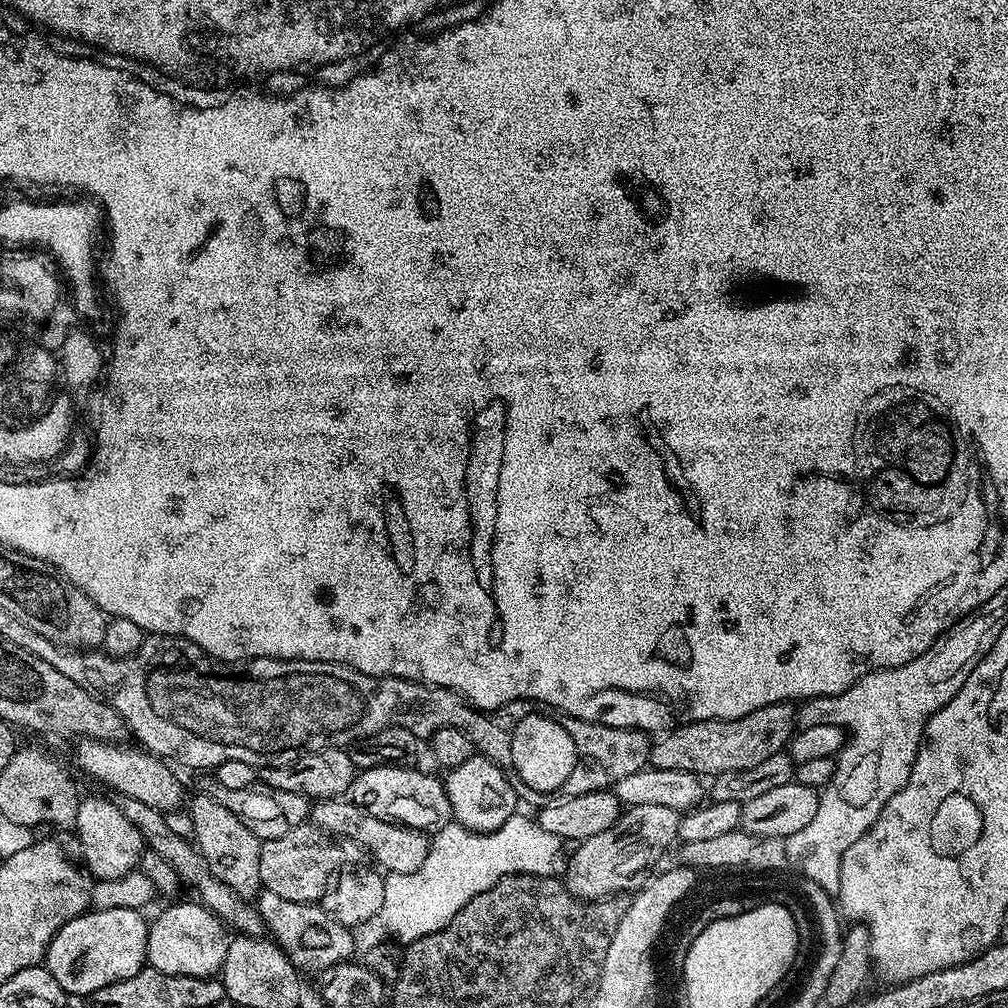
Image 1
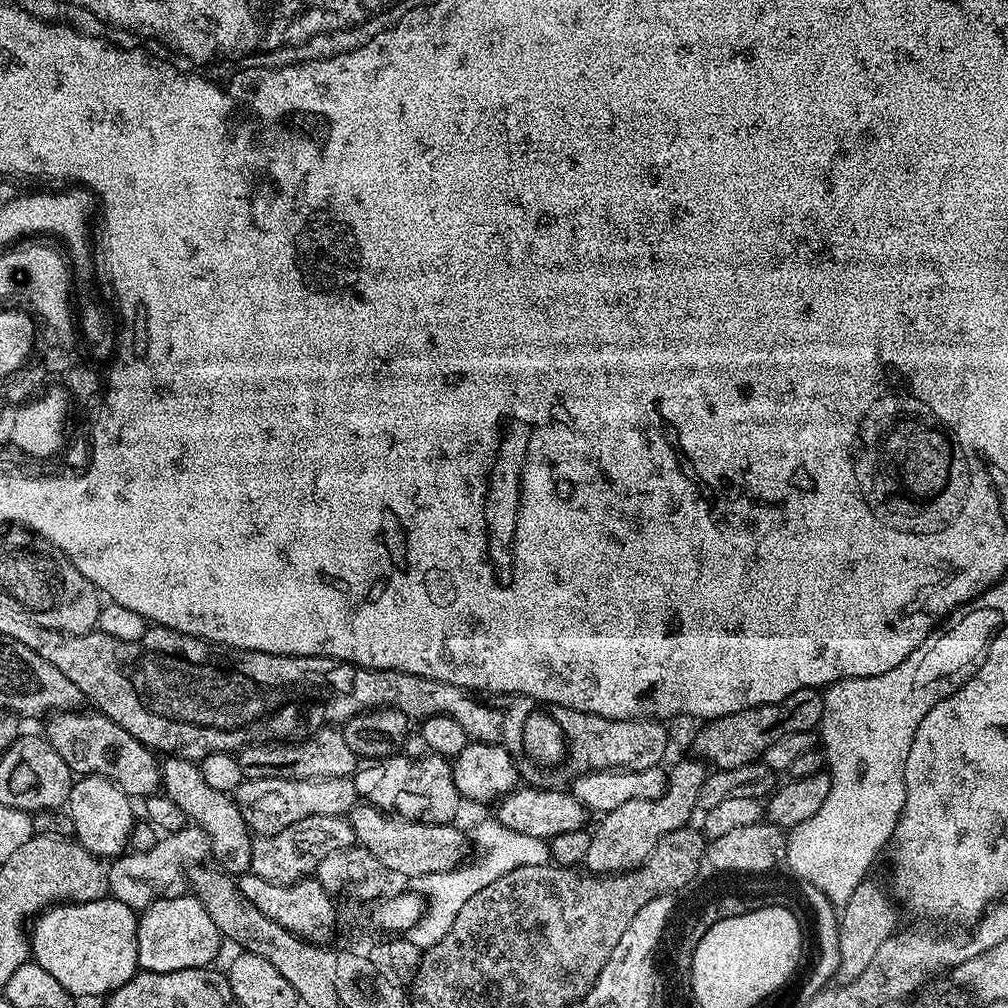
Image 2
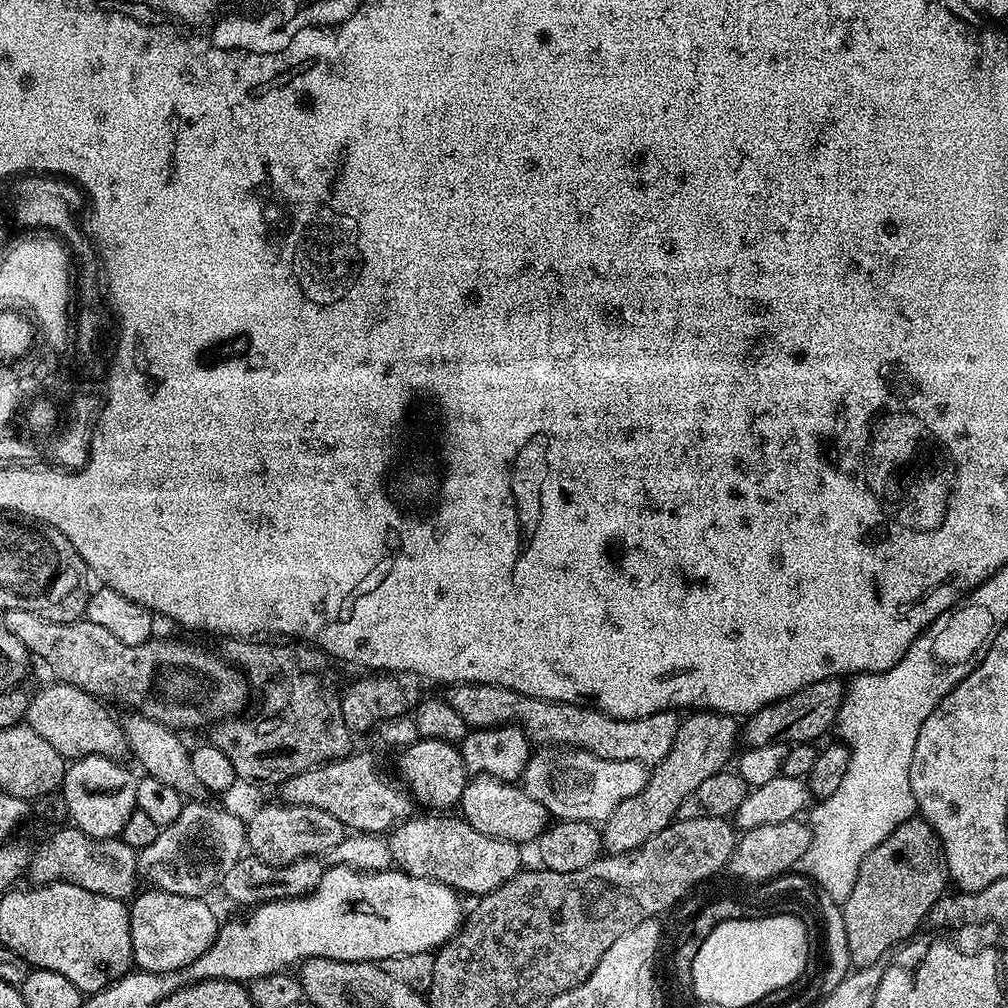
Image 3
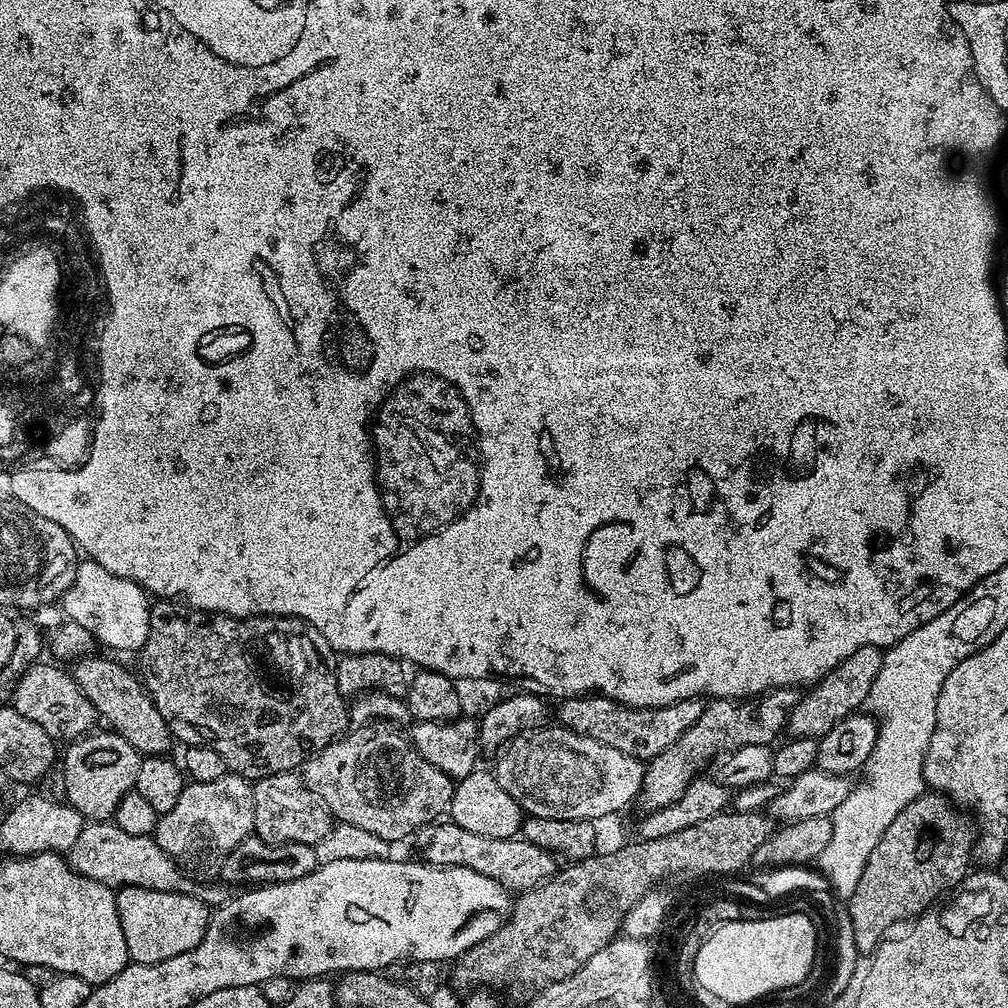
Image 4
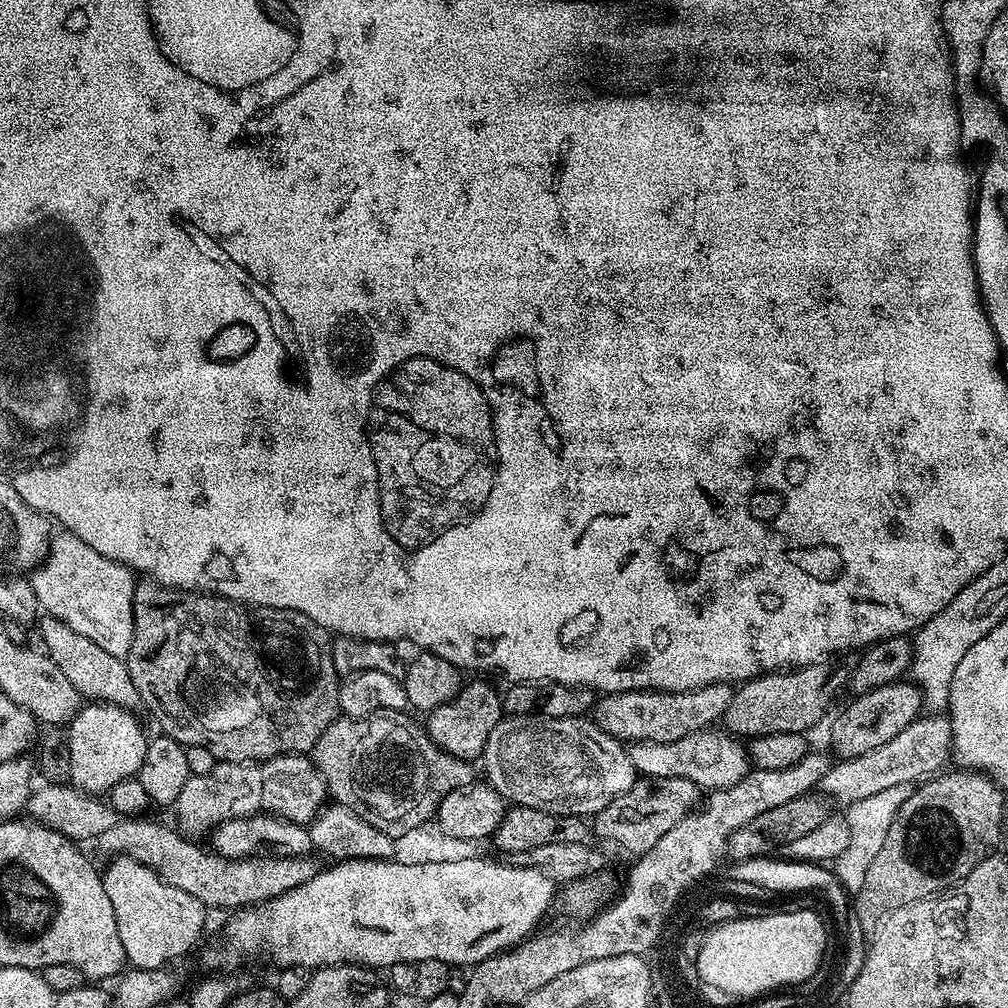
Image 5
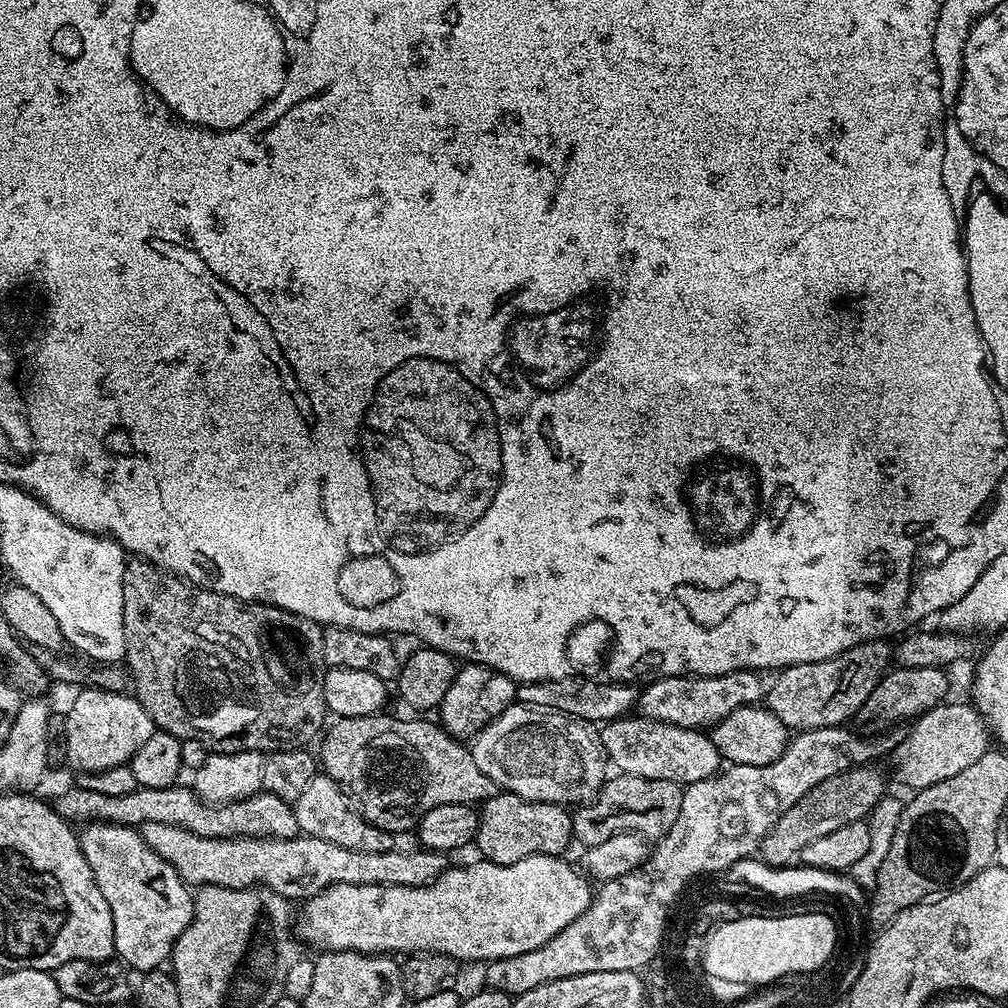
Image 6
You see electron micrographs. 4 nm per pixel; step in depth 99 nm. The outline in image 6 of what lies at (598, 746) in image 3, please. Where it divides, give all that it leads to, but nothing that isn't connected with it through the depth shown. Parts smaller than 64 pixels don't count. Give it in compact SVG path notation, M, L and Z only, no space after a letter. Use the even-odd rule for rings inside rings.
M756 670L731 672L721 676L667 676L661 680L645 683L638 692L638 712L643 719L674 728L707 729L718 723L726 714L747 704L759 705L766 696L765 681L760 681L761 673Z

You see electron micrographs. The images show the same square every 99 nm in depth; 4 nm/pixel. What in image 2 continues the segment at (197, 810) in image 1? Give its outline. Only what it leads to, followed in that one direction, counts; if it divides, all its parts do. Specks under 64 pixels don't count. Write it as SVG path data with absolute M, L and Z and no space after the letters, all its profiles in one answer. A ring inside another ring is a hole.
M169 755L160 770L160 783L163 795L174 798L178 806L187 814L189 821L210 838L211 859L228 875L239 877L251 869L253 833L240 813L240 807L229 793L213 790L202 778L199 763L183 760L181 756Z

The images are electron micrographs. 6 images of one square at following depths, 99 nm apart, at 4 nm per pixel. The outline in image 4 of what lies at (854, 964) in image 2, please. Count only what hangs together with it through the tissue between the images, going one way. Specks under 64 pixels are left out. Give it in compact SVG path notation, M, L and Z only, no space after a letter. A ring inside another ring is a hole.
M928 790L924 795L914 798L914 802L910 802L910 806L906 806L906 810L902 810L894 822L890 822L890 827L886 834L882 834L878 846L874 846L874 854L870 854L866 870L862 870L858 887L846 902L850 921L853 922L854 941L857 942L860 954L875 952L881 940L895 929L892 927L899 920L911 921L927 908L933 907L945 895L943 892L947 888L955 889L963 885L964 877L970 871L968 863L974 860L974 832L972 836L971 822L959 811L963 812L947 796Z

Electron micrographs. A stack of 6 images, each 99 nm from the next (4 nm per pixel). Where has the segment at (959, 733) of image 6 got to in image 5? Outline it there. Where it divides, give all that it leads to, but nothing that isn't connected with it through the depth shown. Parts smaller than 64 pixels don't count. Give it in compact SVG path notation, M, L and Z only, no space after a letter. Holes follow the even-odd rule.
M926 714L906 726L902 734L890 738L886 746L878 746L878 750L870 750L870 754L862 754L858 758L836 762L840 764L833 763L821 778L818 788L829 801L838 800L842 802L841 805L847 806L856 800L870 798L870 794L890 790L890 786L912 786L943 773L953 759L953 747L954 727L951 719L944 714Z

